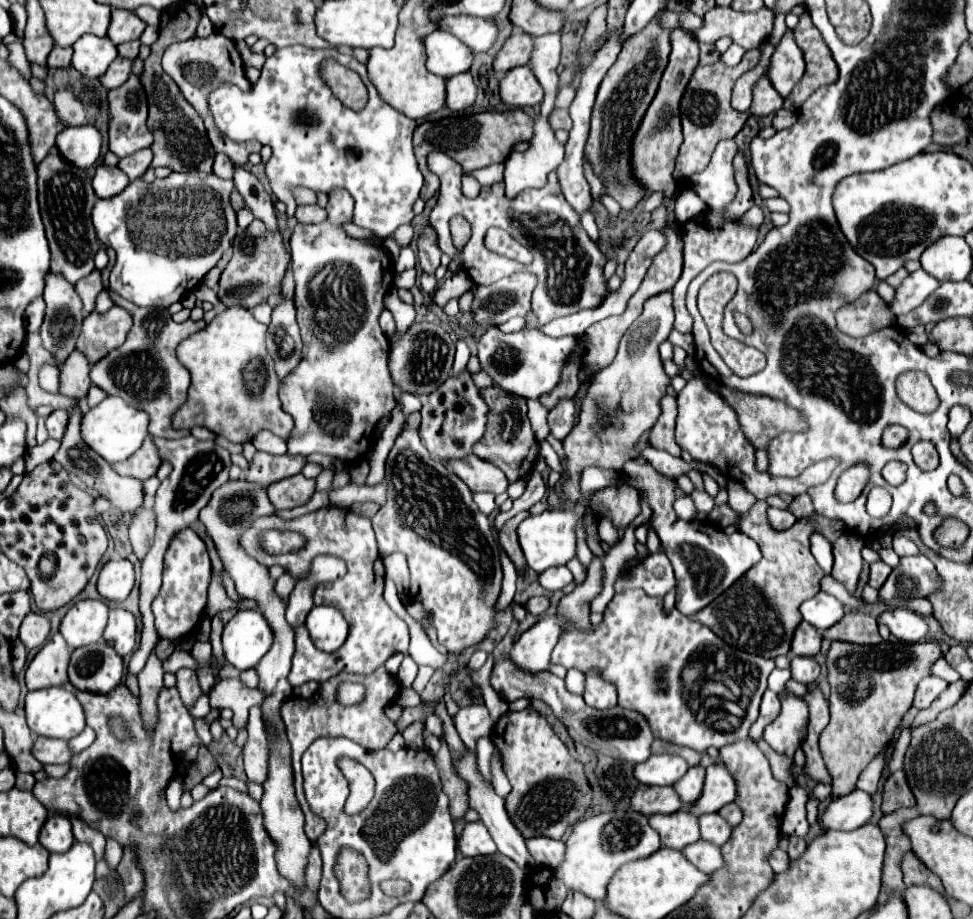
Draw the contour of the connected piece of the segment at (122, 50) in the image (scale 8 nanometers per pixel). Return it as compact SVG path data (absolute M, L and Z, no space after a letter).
M135 40L135 42L125 42L125 44L119 44L119 46L117 46L117 52L119 52L121 58L133 60L133 58L139 54L139 46L141 46L139 40Z

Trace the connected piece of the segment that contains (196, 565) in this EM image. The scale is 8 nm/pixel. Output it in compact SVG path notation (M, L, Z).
M185 528L173 538L165 554L163 586L161 586L159 596L153 600L155 626L161 638L175 640L189 634L197 626L207 606L209 582L211 582L211 560L209 560L207 548L195 530Z

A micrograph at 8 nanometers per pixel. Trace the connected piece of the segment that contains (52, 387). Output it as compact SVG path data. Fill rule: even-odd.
M43 366L39 372L39 386L47 392L59 392L59 368L57 366Z

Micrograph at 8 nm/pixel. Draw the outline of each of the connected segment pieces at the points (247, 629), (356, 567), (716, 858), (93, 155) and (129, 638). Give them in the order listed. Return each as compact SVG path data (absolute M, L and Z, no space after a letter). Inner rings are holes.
M237 610L223 628L225 660L237 670L255 668L271 644L273 632L263 614L257 610Z
M327 506L319 512L305 514L295 520L281 520L279 516L257 518L251 528L241 536L241 544L253 558L257 558L265 566L281 564L281 566L285 566L287 572L309 570L311 560L319 554L335 554L347 562L347 574L333 583L320 584L313 594L313 601L315 605L331 605L338 609L341 608L340 611L343 612L343 616L347 616L347 622L349 622L349 636L339 650L327 654L327 652L317 650L313 646L313 642L309 642L309 632L305 626L295 628L297 648L295 648L293 666L289 672L289 684L293 688L301 686L305 682L311 682L311 680L315 680L315 682L329 680L343 670L353 672L353 674L371 674L371 672L375 672L375 668L383 666L387 662L387 658L391 658L393 654L407 652L409 628L383 600L385 568L383 568L383 562L381 562L381 556L377 550L375 532L373 532L369 518L357 516L349 510L339 510L339 508ZM257 522L271 522L269 526L273 526L273 522L279 522L279 526L303 534L305 546L299 548L299 552L267 554L261 550L261 544L257 540L251 540L251 528L257 528Z
M703 840L683 848L683 856L687 856L687 860L691 860L691 864L695 864L701 872L711 874L723 866L723 856L719 852L719 846L703 842Z
M67 126L57 136L57 148L77 168L89 168L101 154L101 134L95 126Z
M113 608L107 620L107 628L103 632L103 640L109 646L113 646L119 656L125 656L135 648L135 634L137 634L137 624L133 614L123 608Z

